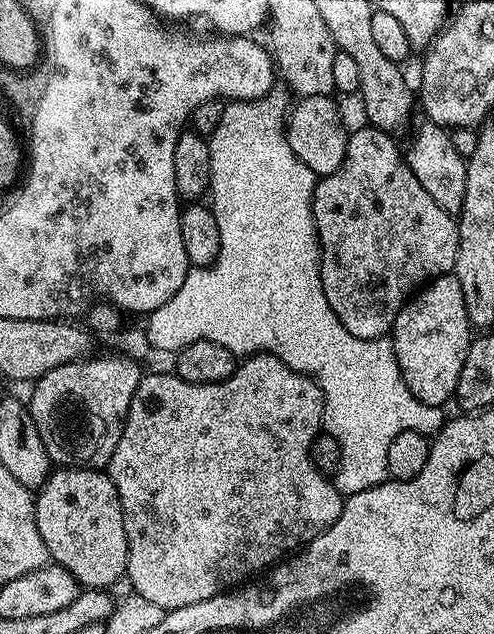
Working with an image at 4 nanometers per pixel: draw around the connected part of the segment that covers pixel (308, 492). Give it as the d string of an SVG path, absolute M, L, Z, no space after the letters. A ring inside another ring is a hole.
M266 352L256 353L242 359L229 377L218 384L192 384L183 382L176 374L169 376L165 372L153 372L142 375L139 386L131 398L123 434L115 454L110 458L107 471L123 510L123 530L127 530L127 581L138 596L155 602L155 606L172 610L191 606L200 600L216 596L218 592L228 592L244 585L250 578L272 569L282 558L304 549L316 536L322 535L326 528L337 521L341 513L343 497L337 491L332 479L320 472L309 453L317 436L322 435L321 419L325 413L325 399L321 387L303 372L291 370L279 358L269 356Z

